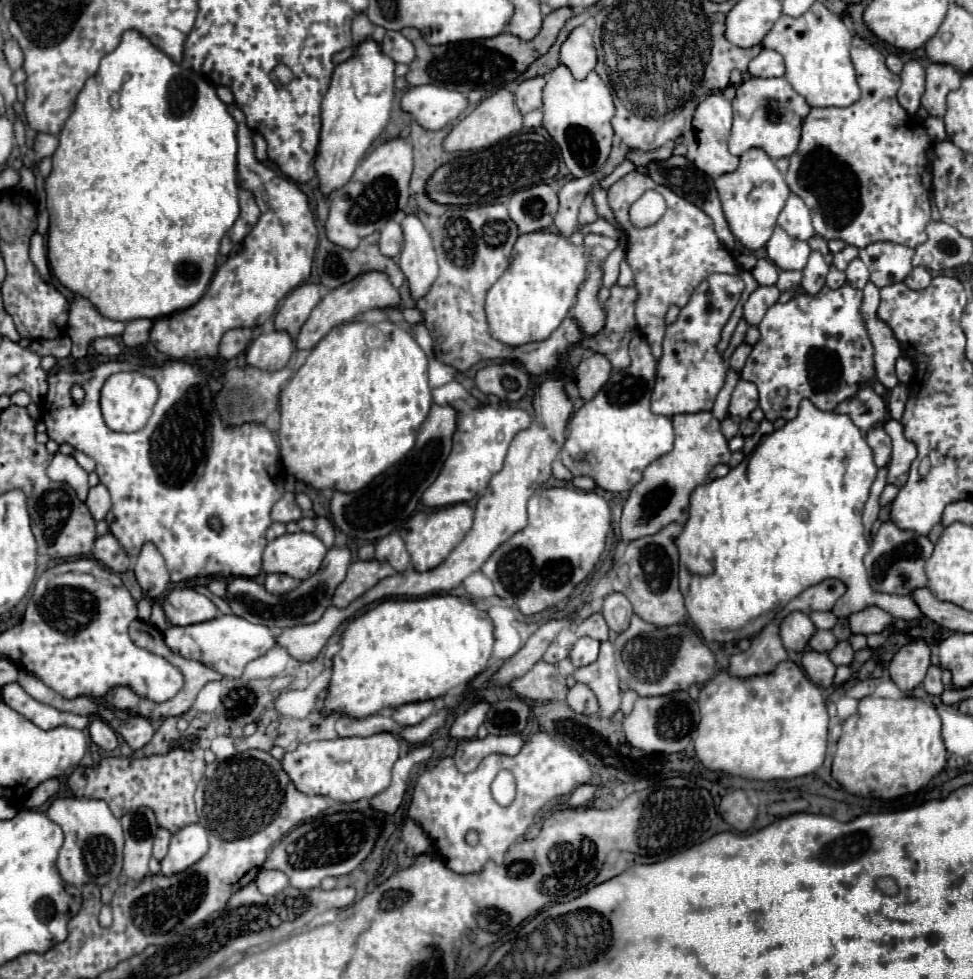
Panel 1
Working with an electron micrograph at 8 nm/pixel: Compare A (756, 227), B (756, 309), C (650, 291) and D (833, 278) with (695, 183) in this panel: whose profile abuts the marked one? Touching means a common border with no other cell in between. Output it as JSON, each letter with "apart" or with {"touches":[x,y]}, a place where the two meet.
{"A":{"touches":[723,212]},"B":"apart","C":{"touches":[692,204]},"D":"apart"}

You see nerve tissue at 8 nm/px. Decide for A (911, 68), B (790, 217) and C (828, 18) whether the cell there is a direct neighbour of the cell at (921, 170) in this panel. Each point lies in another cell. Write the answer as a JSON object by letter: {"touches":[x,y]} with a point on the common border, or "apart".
{"A":{"touches":[898,99]},"B":{"touches":[808,208]},"C":{"touches":[856,82]}}

